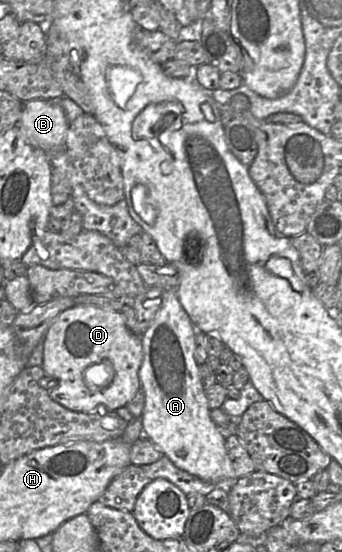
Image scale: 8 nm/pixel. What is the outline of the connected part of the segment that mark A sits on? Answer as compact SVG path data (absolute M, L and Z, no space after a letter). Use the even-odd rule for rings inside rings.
M165 289L161 298L161 307L152 324L141 335L144 359L139 369L139 380L145 395L145 404L140 419L144 436L177 468L216 486L226 486L229 489L236 481L235 475L227 455L227 438L211 419L211 410L200 379L199 365L195 360L195 325L183 309L175 289ZM180 450L185 452L184 457L178 455Z

